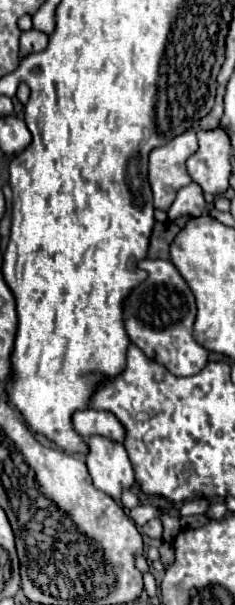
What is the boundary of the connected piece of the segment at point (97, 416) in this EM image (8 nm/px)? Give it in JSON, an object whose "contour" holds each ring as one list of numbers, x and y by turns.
{"contour":[[95,409,75,411,73,413,73,427,81,437,103,435,111,441,123,441,123,435,125,435,123,425,109,411,95,411]]}

